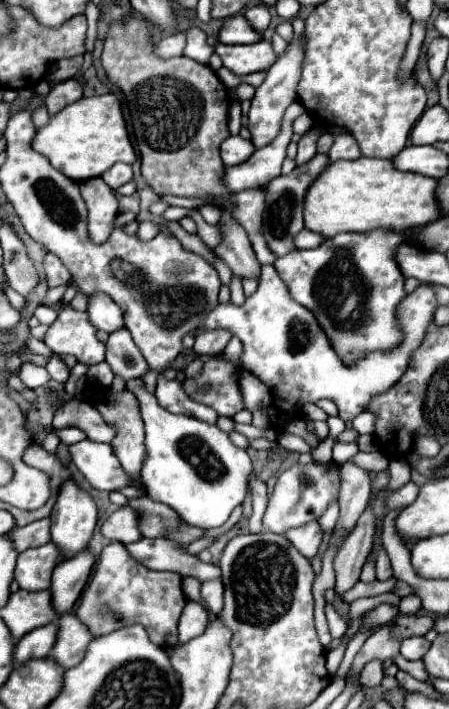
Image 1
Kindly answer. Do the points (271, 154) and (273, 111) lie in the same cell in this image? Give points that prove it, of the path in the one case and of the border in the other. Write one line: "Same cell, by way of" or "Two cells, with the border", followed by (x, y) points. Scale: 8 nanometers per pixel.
Two cells, with the border (256, 149), (261, 149), (276, 139), (280, 134), (281, 122), (283, 122), (285, 112), (292, 103), (298, 101)

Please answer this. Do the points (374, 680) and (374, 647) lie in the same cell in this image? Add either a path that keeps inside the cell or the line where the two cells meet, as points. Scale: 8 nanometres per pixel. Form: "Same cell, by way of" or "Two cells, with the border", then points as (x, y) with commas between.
Two cells, with the border (357, 682), (359, 680), (359, 676), (362, 672), (362, 669), (366, 666), (366, 663), (369, 663), (373, 660), (378, 660), (385, 664)

